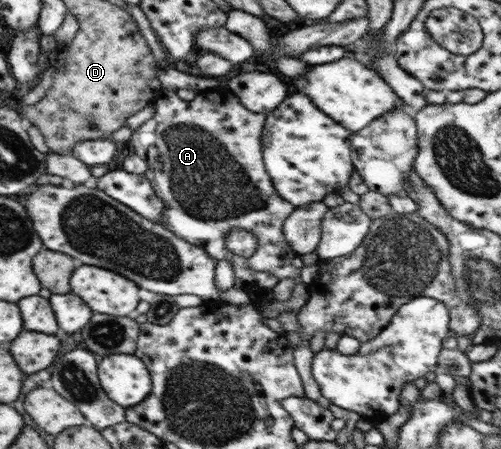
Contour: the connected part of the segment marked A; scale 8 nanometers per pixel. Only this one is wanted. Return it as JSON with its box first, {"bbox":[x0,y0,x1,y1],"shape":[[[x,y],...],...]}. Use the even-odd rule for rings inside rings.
{"bbox":[130,85,304,292],"shape":[[[225,85],[198,92],[198,96],[191,102],[182,100],[177,95],[176,91],[164,89],[154,103],[155,115],[133,131],[130,146],[134,146],[134,152],[147,162],[147,171],[144,176],[150,181],[150,184],[154,186],[158,198],[162,198],[162,202],[166,204],[166,210],[163,214],[163,222],[166,222],[166,228],[176,236],[179,236],[182,240],[203,248],[214,260],[229,260],[232,263],[235,272],[234,287],[237,289],[242,289],[248,292],[250,288],[256,287],[258,284],[255,282],[255,272],[271,272],[276,278],[279,278],[279,280],[284,280],[284,278],[294,278],[298,283],[302,282],[301,270],[303,269],[304,264],[300,259],[300,255],[297,252],[294,252],[294,249],[288,244],[288,241],[283,234],[284,221],[290,214],[292,214],[292,212],[294,212],[295,207],[289,202],[286,202],[286,200],[276,192],[272,179],[266,172],[266,167],[264,166],[262,154],[264,149],[262,148],[261,136],[263,135],[265,118],[267,115],[265,113],[250,112]],[[236,228],[252,232],[258,237],[258,246],[256,246],[256,250],[250,258],[238,256],[226,246],[226,235],[228,235],[232,229]]]}

